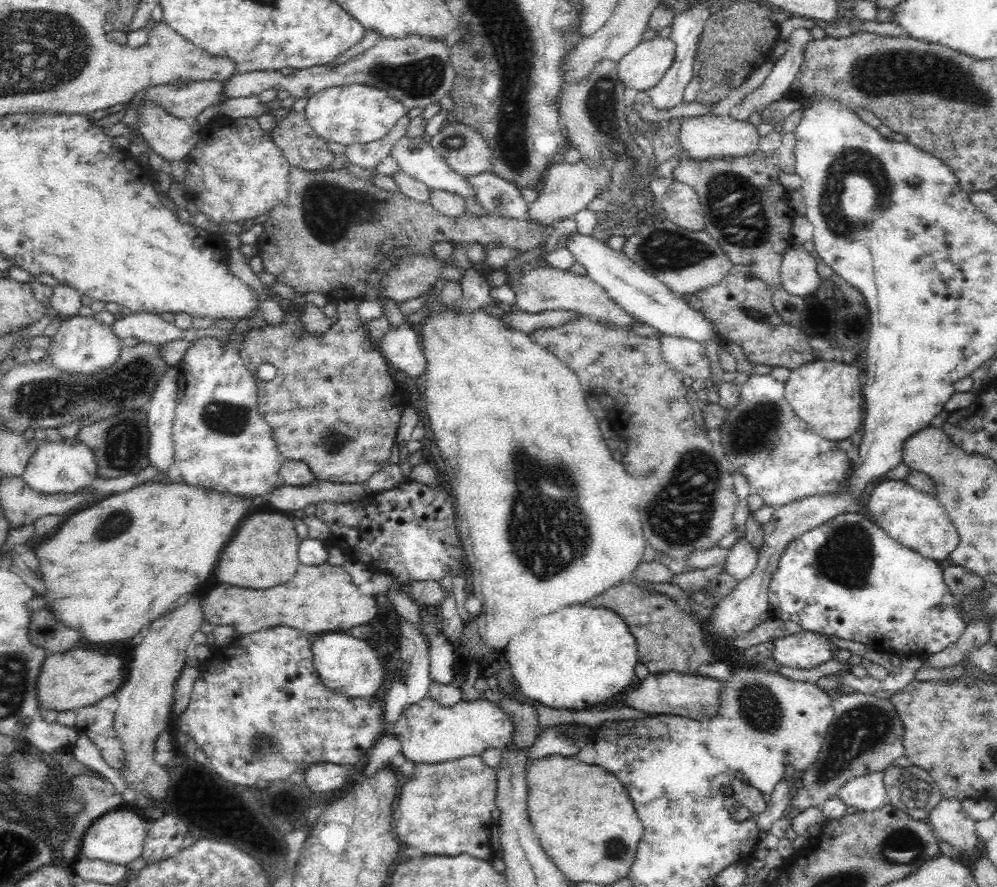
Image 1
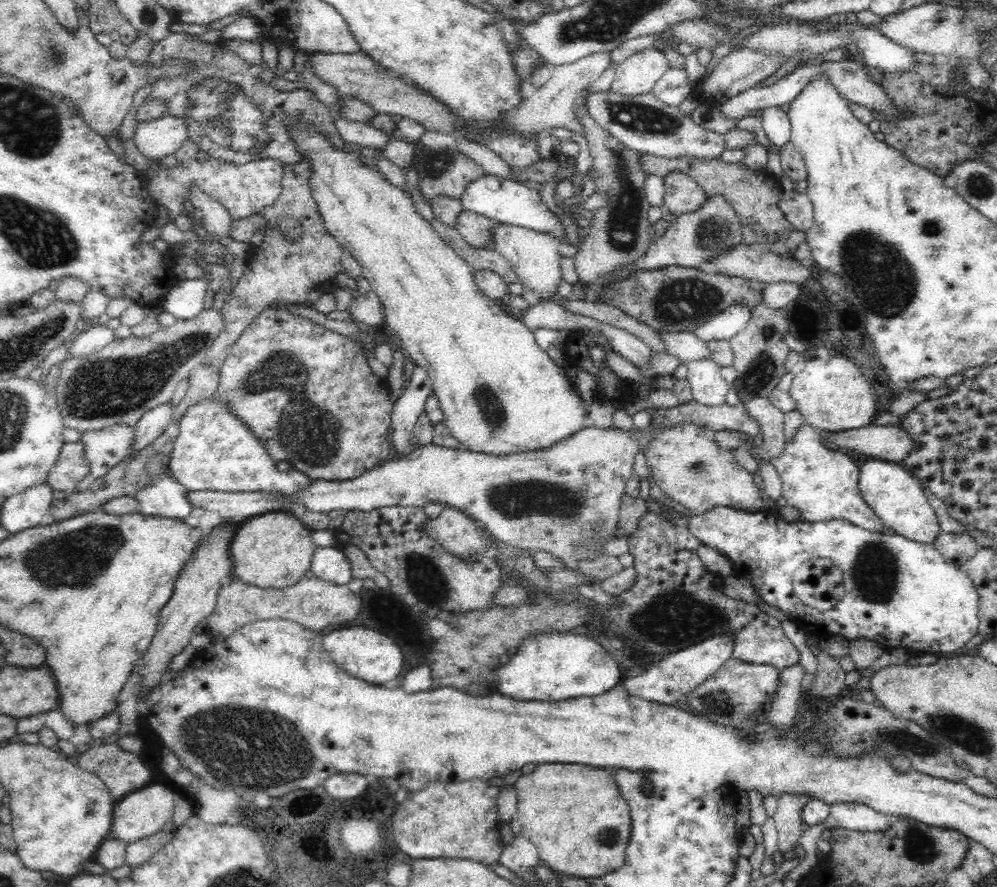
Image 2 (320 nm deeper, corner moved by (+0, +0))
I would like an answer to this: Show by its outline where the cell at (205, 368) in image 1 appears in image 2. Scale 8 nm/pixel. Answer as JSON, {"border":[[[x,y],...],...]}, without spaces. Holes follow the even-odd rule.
{"border":[[[215,398],[202,401],[186,410],[180,420],[180,434],[174,442],[169,462],[173,478],[189,491],[220,490],[222,492],[270,492],[293,495],[312,486],[306,474],[292,470],[278,472],[274,460],[260,445],[253,432]]]}

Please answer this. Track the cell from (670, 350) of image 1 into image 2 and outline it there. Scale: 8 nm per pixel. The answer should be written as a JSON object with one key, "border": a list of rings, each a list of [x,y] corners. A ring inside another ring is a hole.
{"border":[[[704,359],[690,361],[686,363],[689,373],[687,381],[690,383],[693,399],[700,404],[706,406],[721,405],[726,400],[726,394],[732,388],[732,385],[726,383],[722,375],[720,375],[721,367],[713,361],[713,359]]]}

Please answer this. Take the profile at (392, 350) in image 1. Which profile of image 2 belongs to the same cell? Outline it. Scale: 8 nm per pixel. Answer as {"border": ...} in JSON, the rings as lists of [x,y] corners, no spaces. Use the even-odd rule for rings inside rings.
{"border":[[[418,366],[415,367],[411,380],[393,404],[391,414],[392,448],[396,454],[406,454],[413,437],[413,428],[422,411],[425,410],[424,402],[433,392],[433,382],[430,375]]]}

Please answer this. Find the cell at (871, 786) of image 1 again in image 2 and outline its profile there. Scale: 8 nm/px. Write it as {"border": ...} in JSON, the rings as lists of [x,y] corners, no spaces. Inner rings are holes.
{"border":[[[834,803],[829,806],[828,818],[824,826],[832,832],[842,828],[849,831],[877,833],[889,829],[892,818],[876,812],[865,804]]]}

